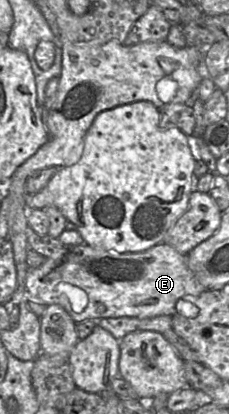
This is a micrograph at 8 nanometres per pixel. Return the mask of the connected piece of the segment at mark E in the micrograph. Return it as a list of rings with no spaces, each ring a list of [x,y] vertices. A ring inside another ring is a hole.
[[[86,243],[66,246],[62,255],[47,258],[40,267],[28,270],[26,289],[27,296],[45,305],[62,306],[76,323],[104,318],[173,316],[180,299],[198,296],[206,290],[189,269],[186,256],[167,243],[136,253],[111,252]]]

